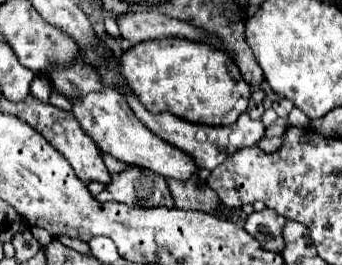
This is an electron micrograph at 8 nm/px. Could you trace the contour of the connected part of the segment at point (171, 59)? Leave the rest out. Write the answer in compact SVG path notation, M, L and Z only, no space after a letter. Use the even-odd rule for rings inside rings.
M185 37L133 45L121 55L121 67L127 83L151 113L167 111L191 123L231 125L247 109L251 97L251 87L225 51L201 41L185 41Z

